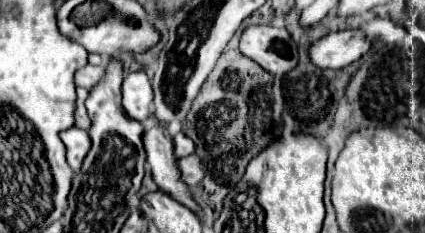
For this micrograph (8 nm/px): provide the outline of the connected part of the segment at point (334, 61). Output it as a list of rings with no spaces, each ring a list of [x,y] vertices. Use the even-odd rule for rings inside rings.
[[[336,31],[310,45],[310,59],[322,69],[342,69],[358,61],[372,49],[372,41],[362,31]]]

